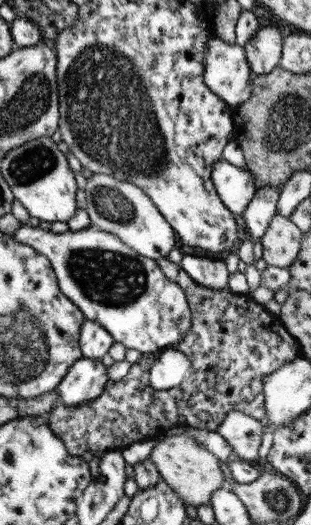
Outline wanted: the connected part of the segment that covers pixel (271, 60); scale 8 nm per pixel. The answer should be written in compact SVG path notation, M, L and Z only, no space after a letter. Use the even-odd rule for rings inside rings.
M271 25L259 27L249 34L245 55L252 77L271 73L280 63L284 37Z

